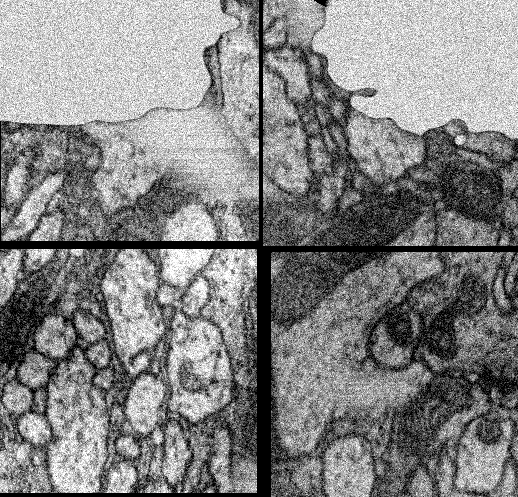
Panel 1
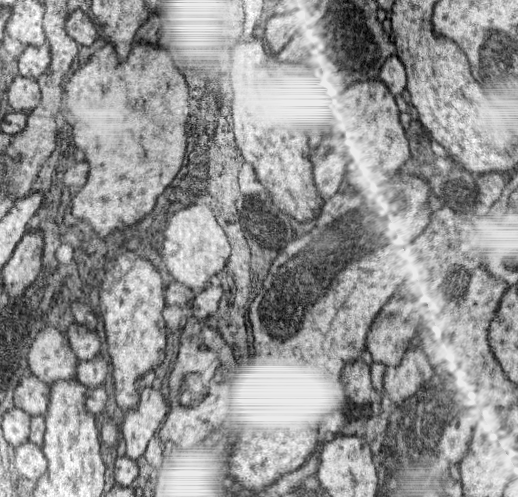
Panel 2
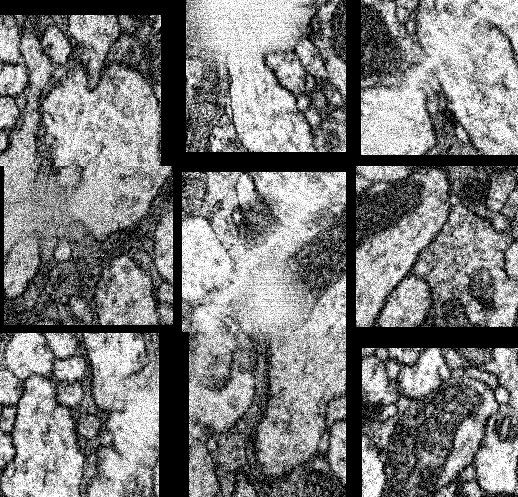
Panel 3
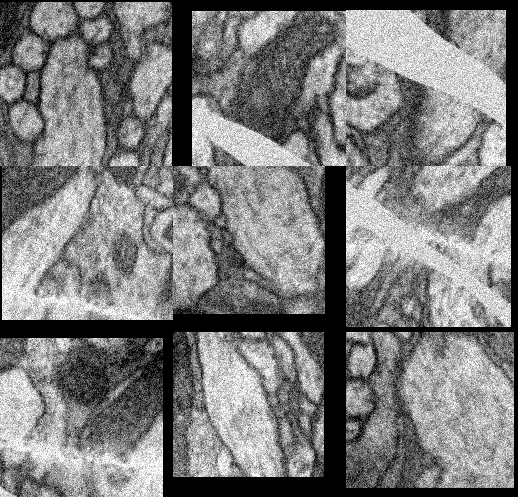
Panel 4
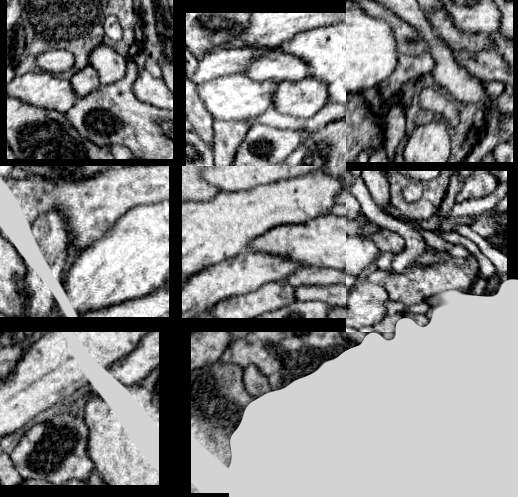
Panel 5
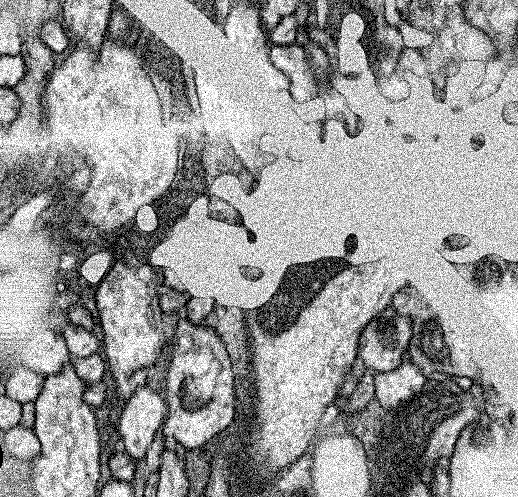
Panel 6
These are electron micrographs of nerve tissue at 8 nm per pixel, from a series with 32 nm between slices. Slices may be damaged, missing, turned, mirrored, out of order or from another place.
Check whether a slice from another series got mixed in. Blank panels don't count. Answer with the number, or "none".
5

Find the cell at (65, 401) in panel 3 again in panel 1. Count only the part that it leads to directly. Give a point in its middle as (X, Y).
(105, 378)

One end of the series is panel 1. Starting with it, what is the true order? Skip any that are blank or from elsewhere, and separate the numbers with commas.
1, 6, 4, 2, 3

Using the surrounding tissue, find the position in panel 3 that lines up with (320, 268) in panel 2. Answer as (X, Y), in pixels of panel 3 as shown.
(333, 258)

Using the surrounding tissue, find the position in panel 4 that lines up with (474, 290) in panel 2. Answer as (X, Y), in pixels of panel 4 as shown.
(142, 264)

